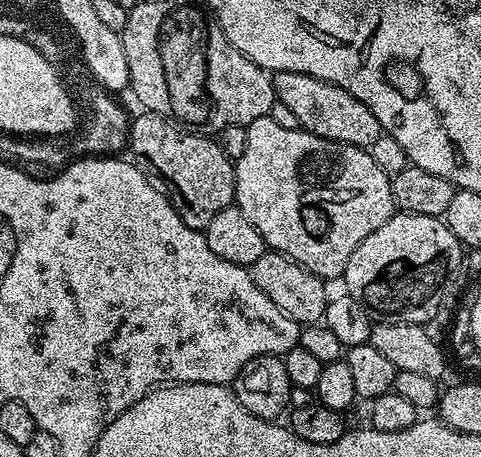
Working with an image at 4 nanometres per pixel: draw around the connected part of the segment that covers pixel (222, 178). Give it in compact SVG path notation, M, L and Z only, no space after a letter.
M141 110L139 114L137 119L135 116L131 120L128 129L130 151L137 155L135 158L145 168L153 167L156 170L155 178L166 188L166 194L176 206L176 212L182 217L182 221L186 221L186 225L190 225L195 231L203 231L210 225L210 221L214 221L215 215L222 213L222 209L233 206L236 197L236 168L233 160L228 159L219 142L207 134L181 129L173 120L153 111Z

